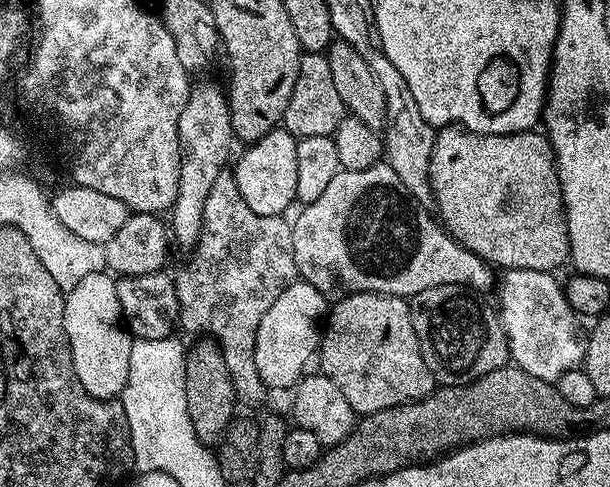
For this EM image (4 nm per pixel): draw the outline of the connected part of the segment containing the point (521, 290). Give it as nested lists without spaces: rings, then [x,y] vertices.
[[[507,269],[498,285],[498,320],[506,332],[513,364],[536,375],[536,379],[557,382],[564,371],[579,368],[586,356],[583,334],[578,334],[579,314],[566,299],[566,292],[553,272]]]

